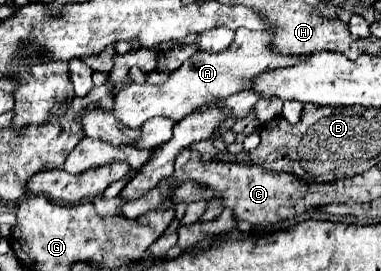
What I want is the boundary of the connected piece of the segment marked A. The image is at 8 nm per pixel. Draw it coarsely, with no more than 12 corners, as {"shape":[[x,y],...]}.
{"shape":[[237,29],[219,53],[199,51],[163,85],[129,83],[115,113],[137,129],[183,119],[247,89],[301,55],[271,31]]}

